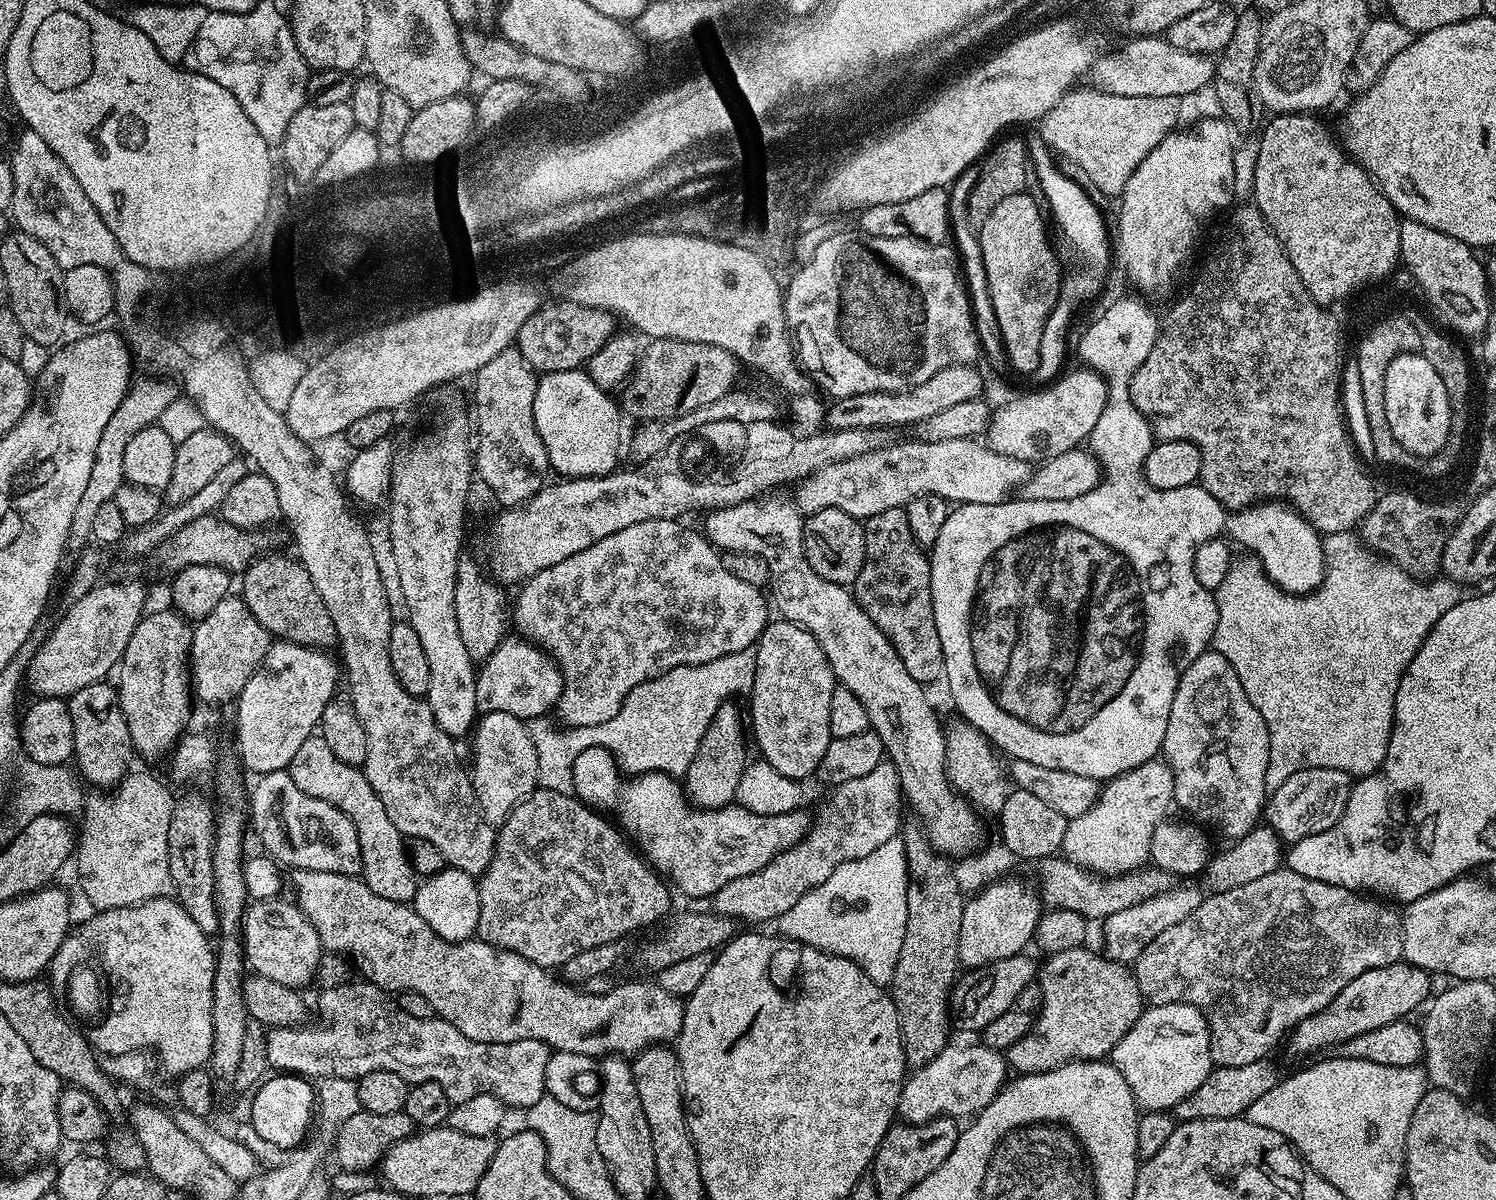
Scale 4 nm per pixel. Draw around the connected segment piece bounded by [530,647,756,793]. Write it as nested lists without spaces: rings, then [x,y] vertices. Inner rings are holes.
[[[755,647],[738,650],[726,654],[722,658],[714,658],[714,662],[701,664],[687,664],[671,668],[661,676],[653,676],[651,680],[644,680],[622,702],[618,714],[610,718],[610,722],[602,722],[598,726],[582,726],[569,728],[555,726],[548,728],[544,720],[531,721],[530,731],[534,748],[538,750],[538,778],[539,787],[571,793],[572,767],[580,752],[587,748],[605,748],[616,758],[617,764],[628,774],[642,772],[665,772],[667,776],[683,777],[684,771],[694,762],[694,754],[698,754],[698,746],[702,742],[702,734],[706,734],[708,723],[714,718],[716,711],[723,704],[729,703],[739,692],[747,693],[754,682],[756,669]]]

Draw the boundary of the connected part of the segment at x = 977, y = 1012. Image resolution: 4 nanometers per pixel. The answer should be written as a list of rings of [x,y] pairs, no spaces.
[[[1028,954],[1002,958],[993,964],[987,964],[984,968],[974,968],[965,971],[952,986],[952,998],[950,1001],[950,1020],[964,1032],[979,1033],[998,1014],[1006,1014],[1011,1008],[1015,1008],[1018,994],[1026,990],[1037,979],[1038,964],[1032,961]]]

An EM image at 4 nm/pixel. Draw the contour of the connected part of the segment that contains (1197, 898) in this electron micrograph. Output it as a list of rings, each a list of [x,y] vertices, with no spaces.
[[[1174,886],[1154,898],[1148,898],[1146,902],[1138,902],[1138,906],[1129,906],[1126,910],[1118,910],[1118,914],[1110,914],[1102,922],[1104,928],[1103,955],[1109,960],[1116,960],[1119,964],[1135,965],[1136,959],[1162,934],[1162,930],[1170,930],[1178,922],[1186,922],[1190,914],[1203,902],[1205,893],[1196,888],[1180,888]]]

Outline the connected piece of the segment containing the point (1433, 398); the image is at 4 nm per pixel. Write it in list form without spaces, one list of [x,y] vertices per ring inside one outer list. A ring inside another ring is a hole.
[[[1420,352],[1402,353],[1390,362],[1386,371],[1385,406],[1390,430],[1409,457],[1429,458],[1446,446],[1451,424],[1450,402],[1437,371]]]

